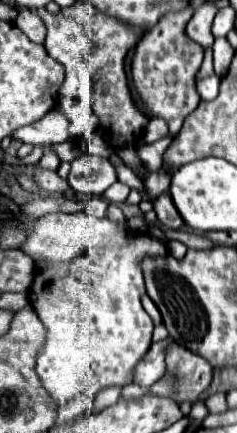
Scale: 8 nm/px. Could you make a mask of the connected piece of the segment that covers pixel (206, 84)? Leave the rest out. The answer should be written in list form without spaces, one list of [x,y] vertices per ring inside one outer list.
[[[211,74],[197,82],[197,94],[201,96],[201,100],[213,100],[217,92],[219,92],[219,76]]]

